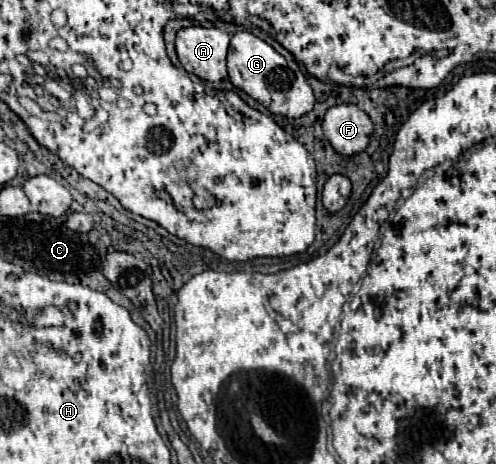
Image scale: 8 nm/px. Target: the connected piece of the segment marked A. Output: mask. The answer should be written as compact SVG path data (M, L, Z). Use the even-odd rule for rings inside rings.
M190 26L176 34L178 60L186 72L196 74L202 80L218 82L228 76L226 52L230 36L218 28Z

